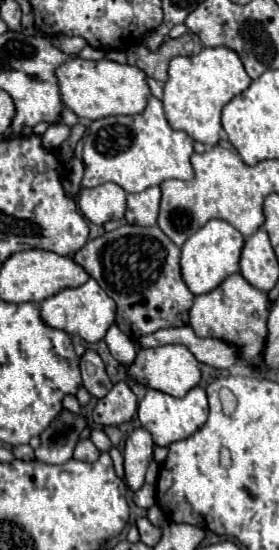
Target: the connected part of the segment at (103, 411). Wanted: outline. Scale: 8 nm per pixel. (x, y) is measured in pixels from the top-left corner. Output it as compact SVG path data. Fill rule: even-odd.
M116 383L92 411L92 421L100 427L118 427L134 417L138 399L126 383Z

